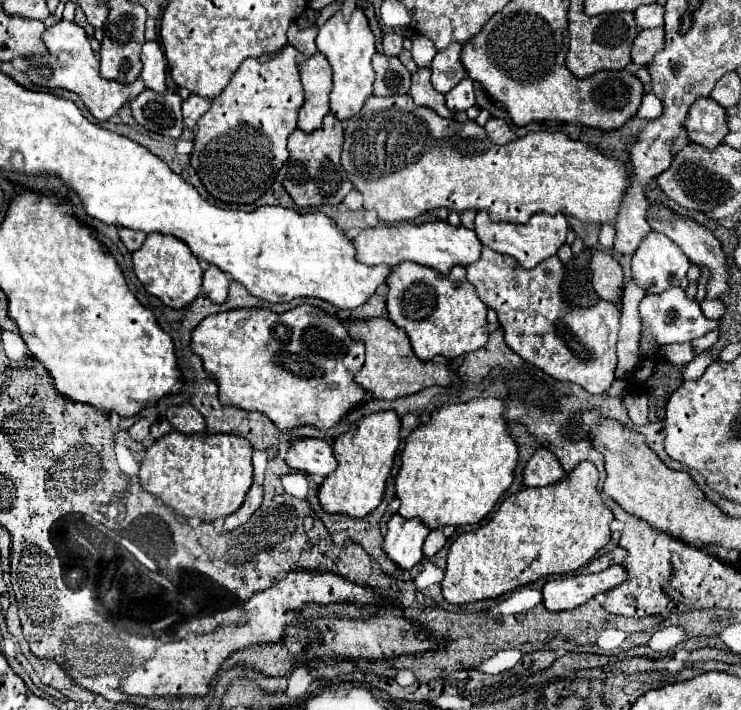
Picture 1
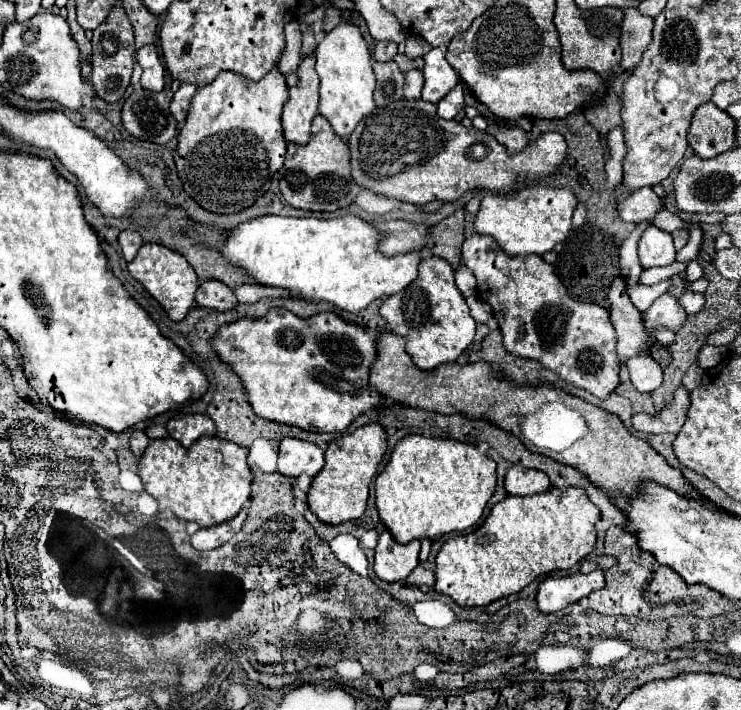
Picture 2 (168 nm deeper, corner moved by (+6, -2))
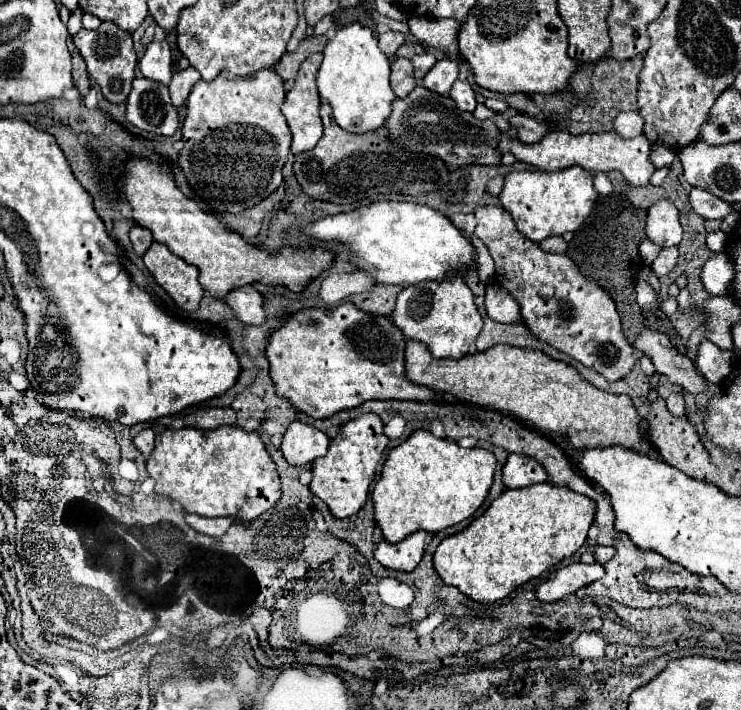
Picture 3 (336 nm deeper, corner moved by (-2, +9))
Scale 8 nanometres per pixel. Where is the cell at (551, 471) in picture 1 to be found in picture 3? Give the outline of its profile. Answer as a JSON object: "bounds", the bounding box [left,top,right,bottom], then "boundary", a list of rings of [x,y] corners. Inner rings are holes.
{"bounds":[502,455,548,489],"boundary":[[[508,455],[506,465],[502,467],[502,483],[508,489],[518,487],[530,487],[536,483],[544,483],[548,477],[544,469],[540,469],[538,461],[532,461],[532,457],[524,455]]]}

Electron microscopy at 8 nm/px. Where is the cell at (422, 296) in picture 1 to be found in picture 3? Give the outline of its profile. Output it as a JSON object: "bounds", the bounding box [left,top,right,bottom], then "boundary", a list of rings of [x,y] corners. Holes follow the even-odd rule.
{"bounds":[392,273,482,359],"boundary":[[[458,273],[448,275],[444,281],[440,281],[440,285],[436,285],[436,281],[422,281],[404,287],[398,293],[392,321],[396,327],[402,329],[408,339],[422,341],[432,353],[432,357],[438,359],[464,357],[470,349],[470,343],[478,337],[482,329],[482,317],[476,309],[474,295]]]}

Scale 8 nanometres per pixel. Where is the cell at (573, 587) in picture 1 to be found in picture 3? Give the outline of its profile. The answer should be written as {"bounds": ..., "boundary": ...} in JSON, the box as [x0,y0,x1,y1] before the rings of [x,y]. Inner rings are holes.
{"bounds":[536,563,604,603],"boundary":[[[584,563],[566,565],[562,569],[558,569],[552,579],[548,579],[536,587],[536,599],[546,601],[546,603],[558,601],[566,595],[576,593],[580,587],[586,587],[600,577],[604,577],[602,565],[596,565],[596,563],[592,563],[592,565],[584,565]]]}

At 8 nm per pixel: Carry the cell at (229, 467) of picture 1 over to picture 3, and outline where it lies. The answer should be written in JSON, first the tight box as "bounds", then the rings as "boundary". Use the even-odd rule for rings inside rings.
{"bounds":[146,427,280,525],"boundary":[[[184,427],[184,429],[166,429],[162,431],[158,437],[156,437],[156,447],[154,451],[150,453],[148,461],[146,461],[146,469],[148,469],[148,475],[156,481],[156,493],[164,495],[164,497],[170,497],[170,499],[176,499],[182,503],[182,507],[186,509],[186,513],[196,513],[196,515],[202,515],[202,517],[232,517],[234,521],[240,521],[242,525],[250,525],[258,515],[266,513],[270,507],[276,505],[276,501],[280,499],[280,477],[278,477],[278,471],[276,471],[276,465],[272,461],[272,457],[268,455],[262,439],[260,439],[260,433],[258,431],[242,431],[240,427],[218,427],[216,431],[200,431],[200,429],[190,429],[190,427]]]}

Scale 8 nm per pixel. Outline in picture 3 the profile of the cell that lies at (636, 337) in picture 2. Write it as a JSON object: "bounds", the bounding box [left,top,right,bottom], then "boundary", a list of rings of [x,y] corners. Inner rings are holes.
{"bounds":[636,329,708,395],"boundary":[[[644,329],[640,333],[640,337],[636,339],[636,349],[652,359],[658,373],[666,375],[672,383],[684,387],[688,393],[698,395],[698,393],[706,391],[708,383],[706,383],[704,375],[698,373],[696,365],[686,355],[680,355],[672,347],[672,343],[668,341],[666,335]]]}

